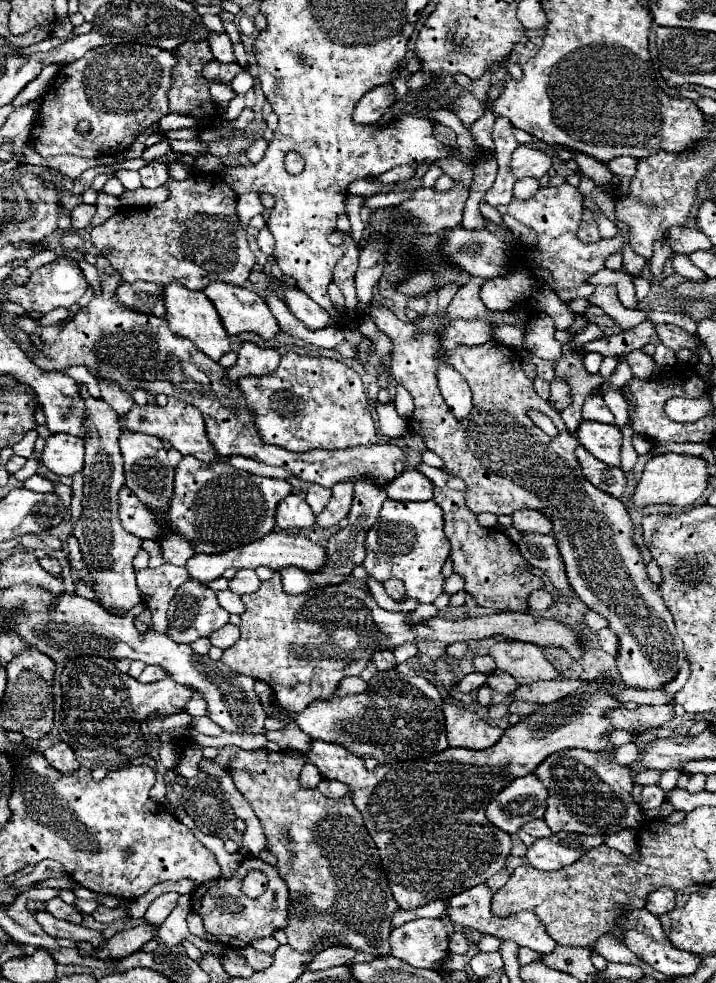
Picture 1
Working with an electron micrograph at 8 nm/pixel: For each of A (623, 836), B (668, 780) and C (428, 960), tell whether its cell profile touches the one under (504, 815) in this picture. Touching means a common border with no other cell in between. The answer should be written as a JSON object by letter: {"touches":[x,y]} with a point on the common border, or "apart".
{"A":"apart","B":"apart","C":"apart"}

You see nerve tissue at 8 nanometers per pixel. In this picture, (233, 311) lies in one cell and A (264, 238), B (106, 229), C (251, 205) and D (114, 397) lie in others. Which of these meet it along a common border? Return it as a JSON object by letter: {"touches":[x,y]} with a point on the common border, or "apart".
{"A":"apart","B":{"touches":[222,281]},"C":"apart","D":"apart"}

